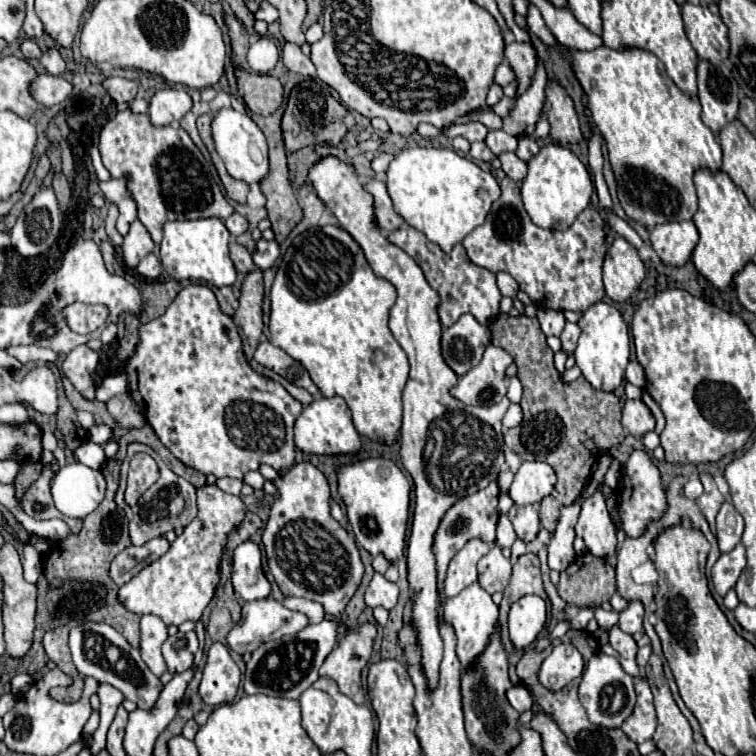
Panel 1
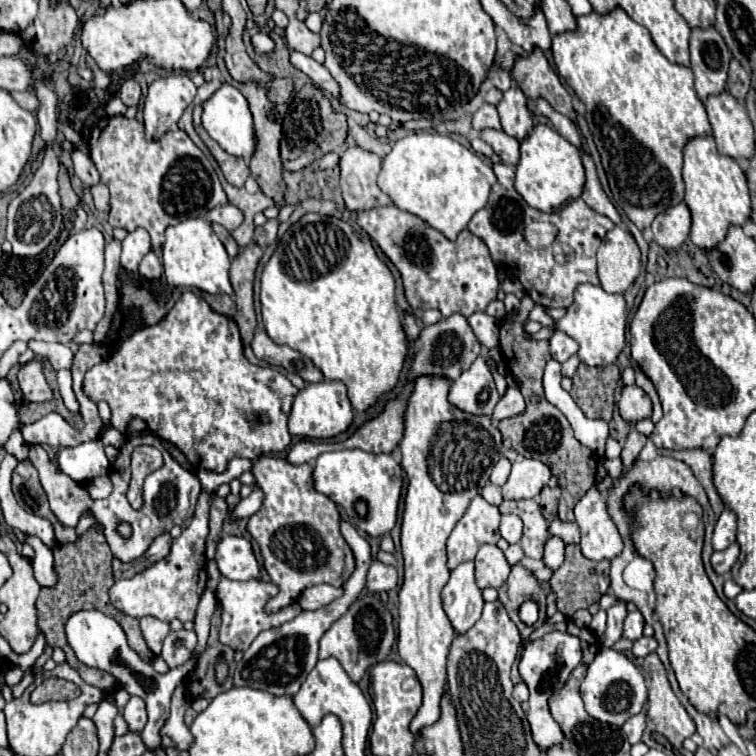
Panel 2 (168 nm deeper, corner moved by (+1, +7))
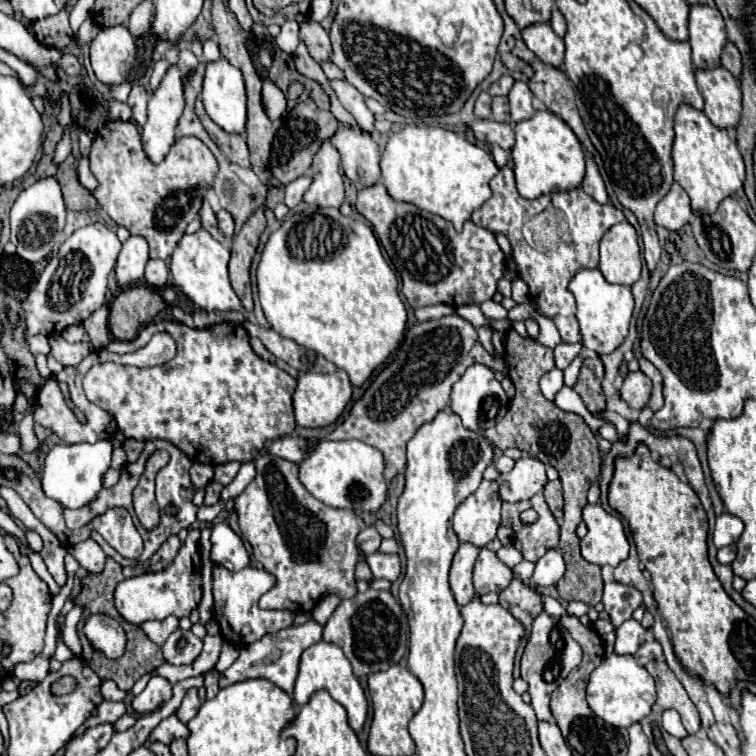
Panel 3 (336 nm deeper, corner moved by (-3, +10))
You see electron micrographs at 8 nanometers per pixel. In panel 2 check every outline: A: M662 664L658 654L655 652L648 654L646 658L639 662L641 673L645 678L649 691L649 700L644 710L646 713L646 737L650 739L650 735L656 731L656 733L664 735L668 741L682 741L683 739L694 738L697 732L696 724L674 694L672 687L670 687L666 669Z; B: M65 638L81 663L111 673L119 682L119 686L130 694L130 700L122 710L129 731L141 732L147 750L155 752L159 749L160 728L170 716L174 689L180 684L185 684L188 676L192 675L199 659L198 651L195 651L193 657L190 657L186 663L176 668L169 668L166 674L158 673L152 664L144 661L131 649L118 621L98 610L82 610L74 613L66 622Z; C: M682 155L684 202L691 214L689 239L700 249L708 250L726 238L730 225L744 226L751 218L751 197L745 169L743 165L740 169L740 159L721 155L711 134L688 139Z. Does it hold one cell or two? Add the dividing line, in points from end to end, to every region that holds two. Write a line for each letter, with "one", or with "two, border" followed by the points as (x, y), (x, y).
A: one
B: two, border (131, 696), (135, 694), (144, 701), (146, 721), (141, 731)
C: one

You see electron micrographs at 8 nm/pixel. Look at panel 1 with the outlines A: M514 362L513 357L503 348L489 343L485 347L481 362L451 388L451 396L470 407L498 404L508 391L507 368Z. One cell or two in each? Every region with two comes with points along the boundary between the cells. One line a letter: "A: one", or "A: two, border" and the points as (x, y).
A: one

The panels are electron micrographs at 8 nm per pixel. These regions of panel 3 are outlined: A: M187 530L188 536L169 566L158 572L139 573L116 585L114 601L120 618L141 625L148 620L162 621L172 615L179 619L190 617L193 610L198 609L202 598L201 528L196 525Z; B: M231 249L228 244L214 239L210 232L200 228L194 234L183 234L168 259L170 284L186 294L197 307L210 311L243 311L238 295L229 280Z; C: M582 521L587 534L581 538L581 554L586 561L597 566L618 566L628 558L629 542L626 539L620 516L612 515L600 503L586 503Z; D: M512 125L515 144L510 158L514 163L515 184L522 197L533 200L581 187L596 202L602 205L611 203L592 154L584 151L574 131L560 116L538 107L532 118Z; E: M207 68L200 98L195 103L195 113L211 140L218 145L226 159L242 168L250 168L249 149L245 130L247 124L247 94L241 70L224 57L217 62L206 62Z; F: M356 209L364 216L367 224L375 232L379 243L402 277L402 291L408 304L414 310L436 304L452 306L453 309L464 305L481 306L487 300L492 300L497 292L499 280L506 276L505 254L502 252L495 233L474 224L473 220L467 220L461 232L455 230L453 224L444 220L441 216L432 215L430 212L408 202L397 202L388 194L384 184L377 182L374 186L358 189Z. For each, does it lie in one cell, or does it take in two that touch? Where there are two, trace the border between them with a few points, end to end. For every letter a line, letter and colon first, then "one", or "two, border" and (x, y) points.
A: one
B: one
C: one
D: two, border (585, 152), (585, 173), (580, 184), (581, 186)
E: two, border (201, 98), (207, 115), (221, 129), (227, 133), (244, 135)
F: one

